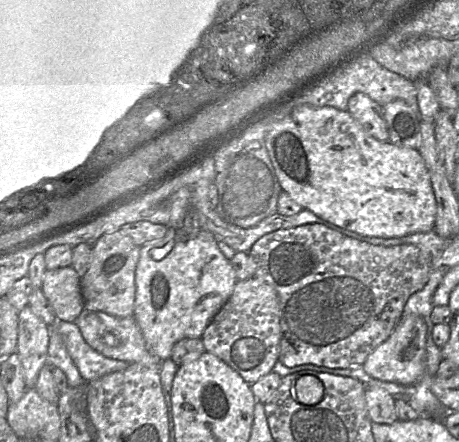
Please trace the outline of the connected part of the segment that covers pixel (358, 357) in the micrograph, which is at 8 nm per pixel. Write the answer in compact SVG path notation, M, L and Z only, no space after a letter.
M308 223L292 228L279 229L258 239L248 252L255 264L254 277L272 285L278 293L280 301L281 341L278 361L287 367L303 364L314 364L327 368L346 369L353 365L363 365L367 357L385 340L389 338L403 315L409 297L420 291L428 282L430 275L430 259L419 247L412 244L396 246L374 245L369 242L349 237L322 224Z

